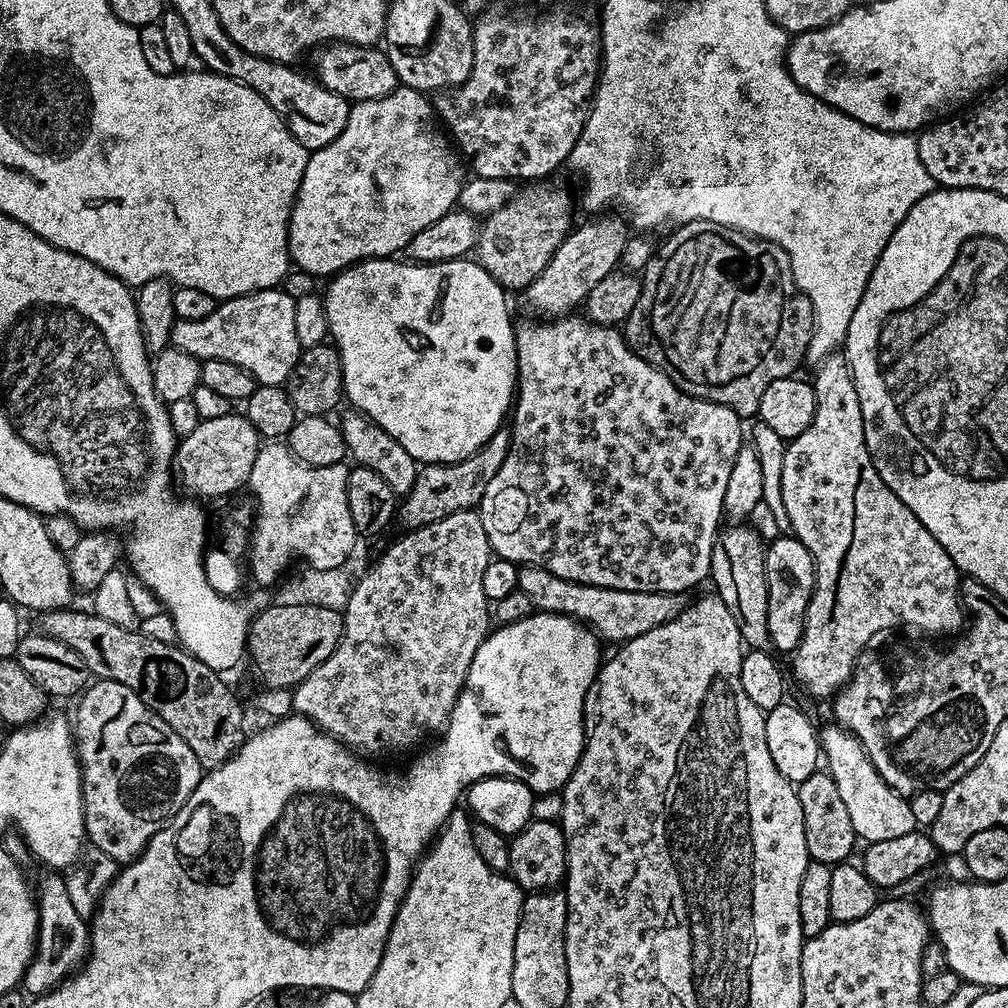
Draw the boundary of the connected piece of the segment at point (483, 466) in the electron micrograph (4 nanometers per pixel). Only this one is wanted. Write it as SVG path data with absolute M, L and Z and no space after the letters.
M501 426L492 435L490 442L486 442L486 446L482 446L462 462L423 465L416 473L414 486L408 491L407 496L399 501L399 523L404 523L405 529L415 530L438 522L450 514L475 509L479 505L482 494L486 494L486 486L490 486L494 474L498 474L498 470L502 467L502 462L506 462L511 441L511 431Z

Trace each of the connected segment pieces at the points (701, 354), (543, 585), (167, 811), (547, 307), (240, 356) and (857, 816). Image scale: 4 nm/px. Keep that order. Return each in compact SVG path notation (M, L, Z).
M691 220L688 224L679 225L673 232L676 233L661 248L659 245L655 249L648 267L643 269L638 306L630 310L628 319L622 325L624 339L632 347L633 352L643 356L644 360L653 364L658 371L666 373L670 382L674 382L674 386L678 386L686 394L715 404L724 404L742 418L755 417L760 411L762 394L766 394L766 386L770 386L770 382L778 382L778 378L793 375L797 371L795 368L800 363L805 363L810 338L816 331L816 311L812 309L810 298L806 298L804 291L796 285L786 250L782 250L782 246L778 246L774 241L747 236L737 228L727 228L709 220Z
M525 564L520 568L516 587L522 594L526 594L526 598L530 598L535 611L553 612L579 620L587 624L604 642L638 638L638 634L646 634L646 630L654 630L654 626L670 622L686 607L685 597L674 592L627 592L578 584L573 580L558 578L550 574L550 570L533 564Z
M97 679L89 683L79 697L80 705L74 716L74 743L76 756L80 760L80 777L84 787L84 835L87 843L110 858L120 866L129 864L142 854L142 850L182 810L190 794L198 786L202 769L194 750L121 682Z
M604 216L601 220L592 220L589 224L573 227L568 237L554 250L546 270L534 278L523 289L522 296L528 308L537 317L559 318L577 311L576 308L587 301L590 290L606 278L606 274L617 271L624 247L630 239L629 229L616 216Z
M279 287L264 288L260 292L251 292L245 296L235 296L229 300L217 303L216 309L206 318L201 320L177 320L176 325L172 327L171 347L178 350L186 350L186 354L190 354L194 358L198 358L202 362L210 358L222 358L226 362L234 362L234 366L242 366L242 370L246 370L252 377L256 379L257 385L275 384L283 385L288 379L288 375L294 370L294 366L298 362L301 354L300 343L298 342L298 333L294 330L294 306L296 305L296 297L291 296L289 292L281 290Z
M837 724L819 731L821 753L830 776L835 780L838 794L849 811L851 825L857 837L865 843L890 841L917 829L908 800L900 796L874 769L869 756L856 736Z

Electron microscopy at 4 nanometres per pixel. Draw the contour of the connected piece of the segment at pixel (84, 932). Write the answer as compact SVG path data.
M51 873L51 878L44 878L40 882L40 886L36 888L37 901L37 931L36 931L36 947L33 949L31 962L24 971L21 980L23 991L30 996L43 995L52 991L57 985L67 980L73 972L79 969L80 965L88 959L88 949L90 947L90 924L87 919L78 914L74 910L73 903L67 894L67 882L63 875L59 873Z

